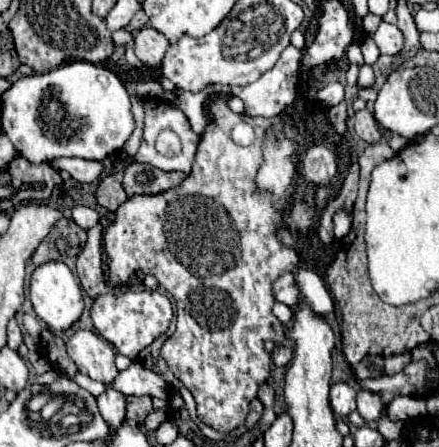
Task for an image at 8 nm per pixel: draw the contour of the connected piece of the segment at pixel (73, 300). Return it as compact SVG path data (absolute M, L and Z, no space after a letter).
M61 261L43 263L33 271L31 285L29 285L29 297L31 297L37 317L41 321L45 321L47 327L53 331L67 331L83 313L81 287L79 287L75 275L71 273L71 269Z

